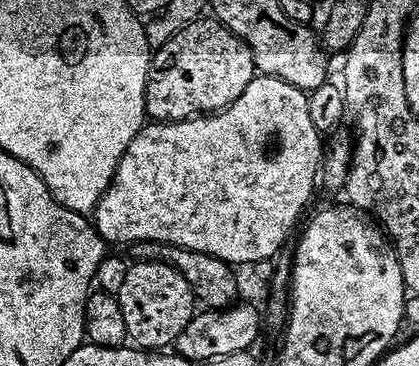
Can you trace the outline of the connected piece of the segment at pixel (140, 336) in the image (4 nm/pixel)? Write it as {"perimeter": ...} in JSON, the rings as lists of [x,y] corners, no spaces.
{"perimeter":[[[139,260],[128,265],[126,277],[116,294],[119,310],[123,310],[123,322],[127,325],[127,337],[142,350],[165,350],[176,341],[177,335],[195,315],[195,297],[187,278],[178,268],[172,268],[161,260]]]}

